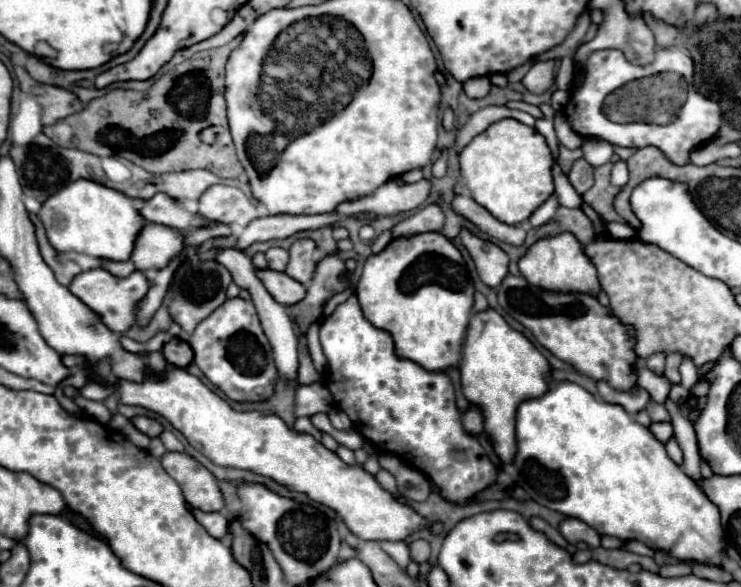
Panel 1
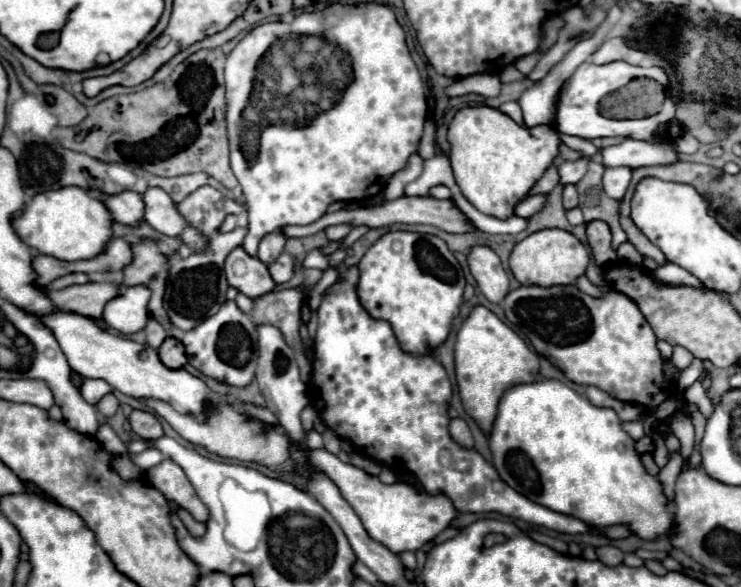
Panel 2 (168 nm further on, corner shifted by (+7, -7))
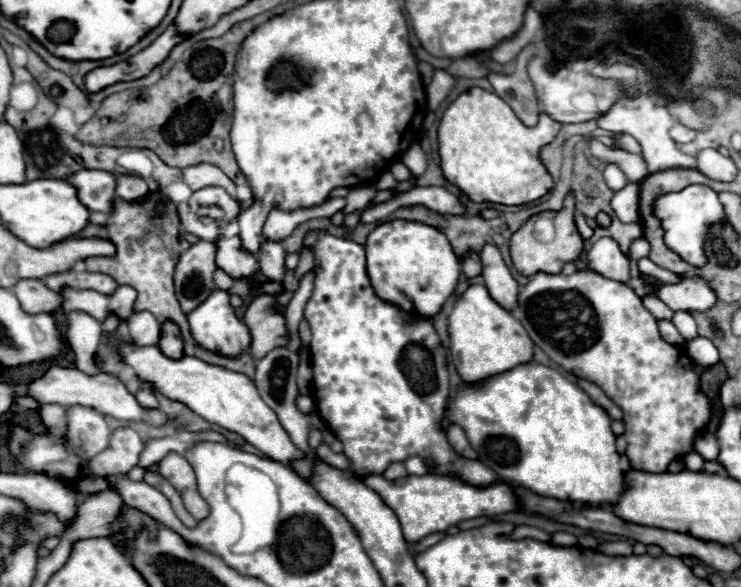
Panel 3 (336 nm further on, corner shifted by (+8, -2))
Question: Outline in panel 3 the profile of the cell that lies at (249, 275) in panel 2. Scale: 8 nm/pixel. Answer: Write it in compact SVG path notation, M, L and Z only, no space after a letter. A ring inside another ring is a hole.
M239 236L233 238L217 238L217 266L225 270L231 278L251 278L259 272L259 264L255 254L247 252L241 246Z

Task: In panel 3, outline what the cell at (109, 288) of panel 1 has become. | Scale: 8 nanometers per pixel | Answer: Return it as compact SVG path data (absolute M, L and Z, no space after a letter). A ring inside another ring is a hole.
M19 280L15 284L15 294L27 314L53 314L63 306L61 292L53 292L41 280Z

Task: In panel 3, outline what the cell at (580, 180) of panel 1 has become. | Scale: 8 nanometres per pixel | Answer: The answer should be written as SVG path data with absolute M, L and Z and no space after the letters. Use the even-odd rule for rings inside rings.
M573 192L567 194L565 198L565 204L561 208L561 212L557 212L553 216L553 224L555 224L555 240L543 244L535 238L529 238L529 222L525 226L521 226L513 236L511 236L511 242L509 242L509 248L511 248L511 260L513 260L513 266L517 268L519 274L523 276L533 276L537 272L549 272L549 274L559 274L561 268L567 264L567 262L573 262L581 256L583 252L583 238L581 234L577 232L575 228L575 222L573 222L573 214L575 214L575 196Z

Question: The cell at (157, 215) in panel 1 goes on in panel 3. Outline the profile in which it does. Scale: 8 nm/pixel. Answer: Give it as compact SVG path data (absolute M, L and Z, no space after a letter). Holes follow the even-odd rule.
M79 170L69 178L77 188L79 200L89 208L109 214L115 204L115 176L103 170Z

